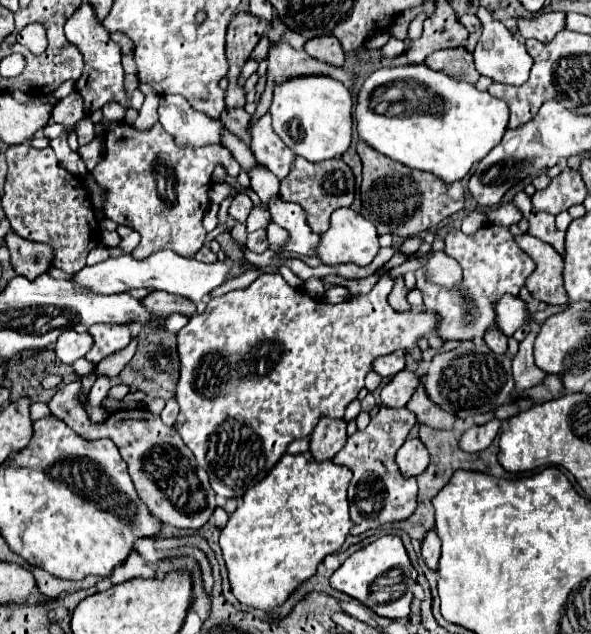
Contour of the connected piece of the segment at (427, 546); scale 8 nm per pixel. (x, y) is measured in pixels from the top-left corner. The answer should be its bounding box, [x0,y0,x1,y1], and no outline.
[422,531,440,571]

